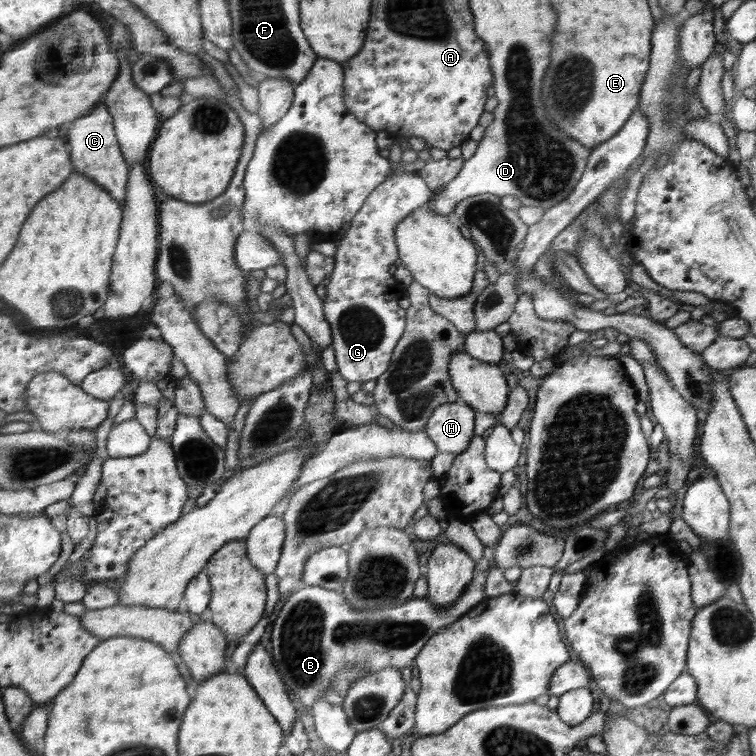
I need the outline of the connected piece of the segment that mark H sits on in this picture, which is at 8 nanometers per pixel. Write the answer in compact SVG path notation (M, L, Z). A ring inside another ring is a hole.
M464 403L444 404L436 408L424 430L438 452L464 452L474 434L474 409Z

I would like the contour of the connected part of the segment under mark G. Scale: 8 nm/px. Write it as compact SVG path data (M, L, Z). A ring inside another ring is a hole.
M400 172L388 177L371 192L370 198L359 208L352 219L351 227L345 231L335 252L335 267L331 272L330 283L325 287L326 298L323 300L325 319L331 326L332 348L336 354L338 373L347 382L368 382L377 380L390 365L398 340L404 334L404 308L398 306L398 300L406 295L407 287L390 274L392 264L399 258L395 243L397 224L415 208L428 203L434 192L426 181L417 173Z

